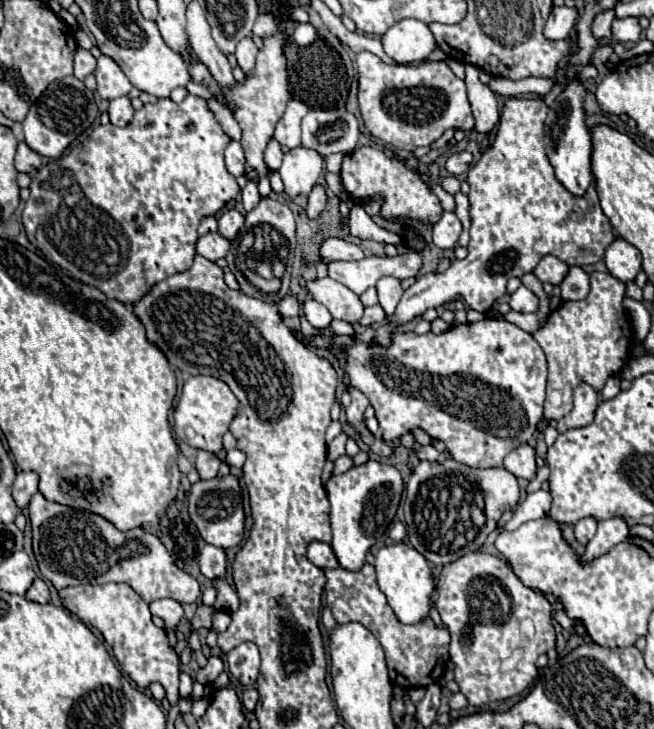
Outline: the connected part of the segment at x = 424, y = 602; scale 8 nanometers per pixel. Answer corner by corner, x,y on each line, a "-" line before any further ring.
392,544
384,546
376,554
376,576
378,586
386,594
388,604
392,606
396,618
402,624
418,624
426,618
430,618
430,606
432,606
432,592
434,592
434,576
430,562
412,546
408,544

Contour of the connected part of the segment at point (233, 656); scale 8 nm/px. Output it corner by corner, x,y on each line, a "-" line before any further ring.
242,642
226,656
226,660
230,666
230,674
236,676
238,680
246,676
256,678
260,672
260,654
254,642

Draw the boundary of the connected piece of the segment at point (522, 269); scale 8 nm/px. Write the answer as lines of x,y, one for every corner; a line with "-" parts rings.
510,98
504,104
498,130
494,134
492,146
482,152
482,158
474,168
468,172
468,184
470,184
470,242
468,242
468,256
464,260
454,260
452,266
446,272
430,272
424,276
418,276
416,282
404,292
402,300
398,302
394,314
390,314
386,320
388,324
380,326
372,338
378,346
390,346
392,334
398,326
412,322
414,318
422,316
428,308
438,308
444,302
450,302
454,298
464,298
466,304
472,310
488,312
492,302
500,300
506,294
506,282
512,276
524,276
536,268
540,258
552,254
566,262
568,266
588,266
596,264
604,258
604,250
614,240
612,226
606,218
606,214
600,208
596,188
590,186
584,198
572,196
566,192
560,182
554,178
554,170
546,158
544,152
544,122
546,122
548,106
542,98

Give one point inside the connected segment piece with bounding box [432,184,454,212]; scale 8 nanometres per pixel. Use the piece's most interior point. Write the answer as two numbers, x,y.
447,200

